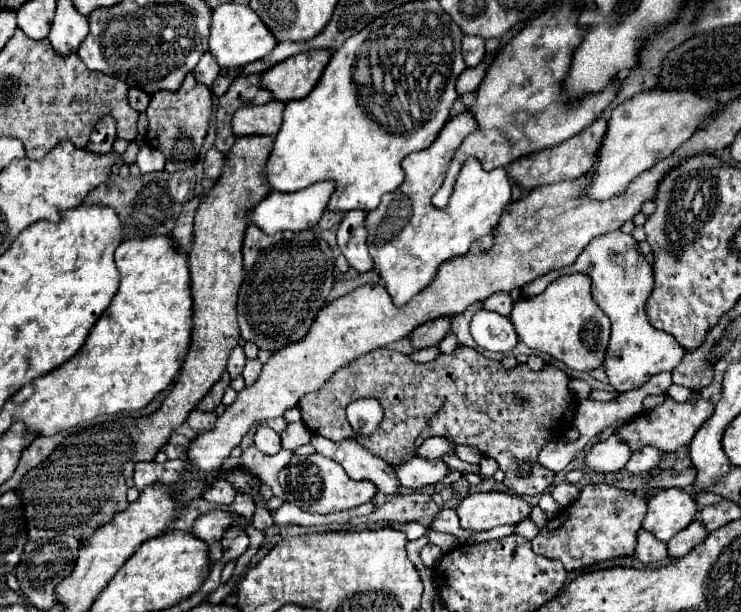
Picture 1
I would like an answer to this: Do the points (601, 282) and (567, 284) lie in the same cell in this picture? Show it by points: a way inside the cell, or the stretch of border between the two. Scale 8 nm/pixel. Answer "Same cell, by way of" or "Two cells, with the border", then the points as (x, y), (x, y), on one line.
Two cells, with the border (530, 298), (543, 293), (546, 287), (561, 276), (561, 274), (583, 273), (592, 278), (592, 297), (611, 321)

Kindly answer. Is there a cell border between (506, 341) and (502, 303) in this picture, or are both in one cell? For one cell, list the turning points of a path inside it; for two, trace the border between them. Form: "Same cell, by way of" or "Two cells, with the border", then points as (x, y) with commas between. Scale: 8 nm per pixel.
Two cells, with the border (483, 308), (487, 309), (488, 311), (493, 311), (497, 314), (509, 317)

